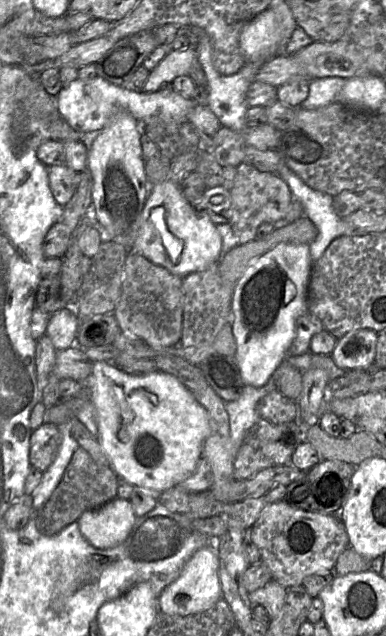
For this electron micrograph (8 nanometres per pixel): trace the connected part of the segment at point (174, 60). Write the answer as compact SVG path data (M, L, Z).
M193 47L174 50L169 49L165 58L152 70L145 83L144 93L157 91L162 84L172 83L178 76L189 75L193 64L198 63L197 53Z

